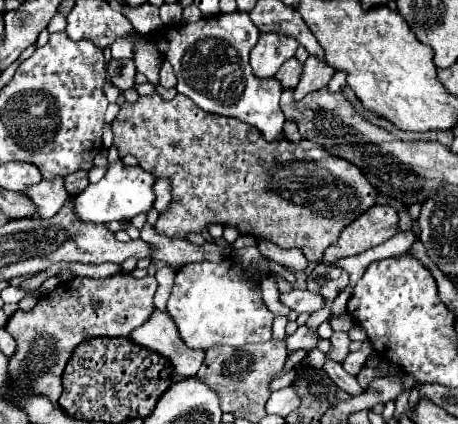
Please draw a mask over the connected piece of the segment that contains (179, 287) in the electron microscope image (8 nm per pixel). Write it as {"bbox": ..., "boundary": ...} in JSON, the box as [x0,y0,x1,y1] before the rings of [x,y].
{"bbox":[167,260,273,350],"boundary":[[[231,260],[219,264],[193,262],[179,268],[175,286],[167,300],[167,312],[175,320],[183,342],[189,348],[209,350],[213,346],[243,346],[271,340],[273,314],[261,300],[257,284],[245,276],[245,270]]]}

